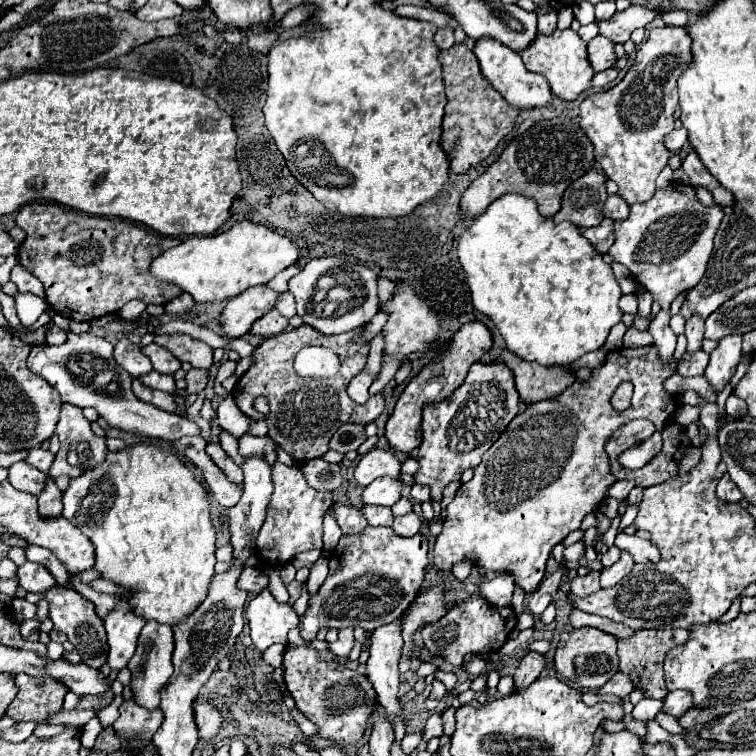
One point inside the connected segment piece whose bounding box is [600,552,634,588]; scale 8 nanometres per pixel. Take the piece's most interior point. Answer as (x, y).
(610, 576)

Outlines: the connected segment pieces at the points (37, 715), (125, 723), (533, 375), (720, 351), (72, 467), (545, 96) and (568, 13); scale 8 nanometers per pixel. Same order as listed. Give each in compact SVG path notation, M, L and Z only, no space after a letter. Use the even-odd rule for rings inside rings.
M14 674L12 676L18 690L18 696L8 706L8 716L12 716L16 722L36 720L44 722L50 714L56 714L62 710L64 696L68 688L62 682L56 682L54 678L32 678L26 674Z
M126 700L120 706L120 716L112 724L112 728L124 740L130 740L134 736L138 740L144 740L144 742L148 740L150 742L154 732L160 728L162 720L164 720L164 716L162 716L160 708L146 710L138 704L134 704L134 700Z
M506 350L500 354L500 358L512 370L516 380L516 390L522 402L526 404L554 398L562 390L572 386L576 380L576 374L570 370L570 366L542 366L526 362Z
M730 334L718 340L716 350L710 354L710 364L704 372L708 382L720 392L724 384L734 376L742 356L742 334Z
M62 404L62 410L60 410L60 420L58 420L58 426L56 426L56 436L60 438L60 452L54 460L54 464L50 466L48 470L48 476L56 478L60 474L66 474L70 478L74 476L80 476L82 472L86 472L86 468L94 468L94 464L102 462L106 458L106 444L104 444L104 438L96 436L90 428L90 422L84 418L82 410L74 404Z
M484 36L484 38L476 40L472 52L476 54L476 58L480 62L480 70L486 76L486 80L490 80L490 84L494 88L498 88L498 92L502 92L502 96L510 104L514 104L518 108L540 108L554 98L554 96L550 96L550 86L546 84L546 78L538 76L534 72L528 72L520 54L506 48L502 42Z
M562 6L560 12L558 12L558 28L564 30L564 28L570 28L574 20L574 14L572 14L572 8L570 6Z

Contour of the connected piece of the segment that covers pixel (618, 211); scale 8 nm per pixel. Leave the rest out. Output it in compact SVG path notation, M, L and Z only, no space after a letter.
M614 194L614 196L608 196L606 204L604 204L604 216L606 218L612 218L612 220L626 220L628 218L628 204L620 198L620 194Z

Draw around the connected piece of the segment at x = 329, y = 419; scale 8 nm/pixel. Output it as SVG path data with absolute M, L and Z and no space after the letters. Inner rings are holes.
M302 324L294 330L272 336L256 348L256 352L254 352L256 364L244 376L240 376L238 384L232 390L232 396L238 404L238 408L252 420L266 420L268 436L282 450L286 450L296 462L308 462L314 458L322 458L328 452L330 438L342 424L346 424L346 422L370 424L384 410L384 394L372 396L366 404L356 404L346 394L350 380L364 368L366 358L368 358L368 346L352 344L352 336L356 336L360 330L362 328L358 328L354 332L338 334L338 336L318 336L318 332L314 332L314 328L306 328L306 324ZM304 346L326 346L326 348L334 350L342 360L340 372L332 378L322 378L322 380L300 378L294 372L292 362L294 362L294 356L298 354L298 350ZM258 396L268 398L268 402L270 402L268 416L262 416L260 412L254 410L252 404L254 404L254 398L258 398Z

